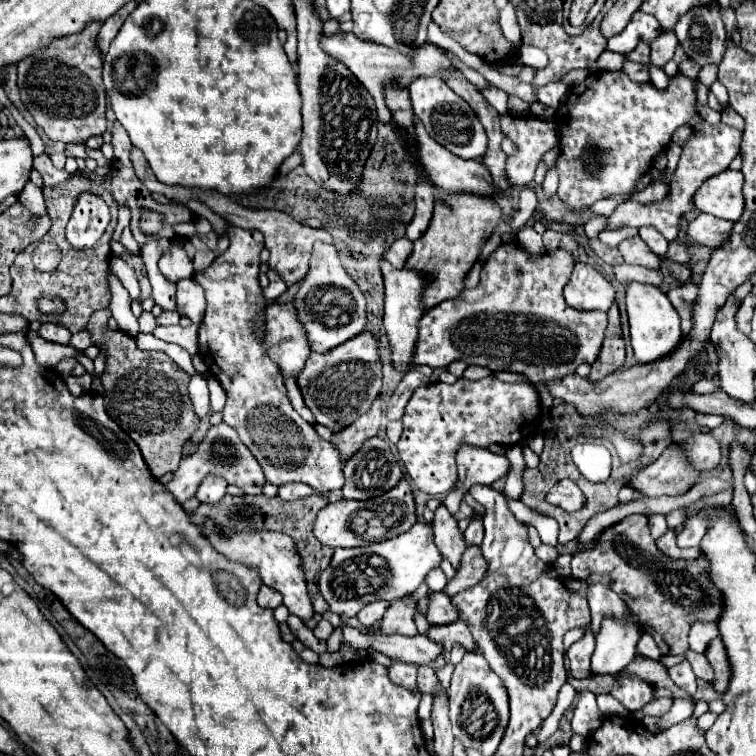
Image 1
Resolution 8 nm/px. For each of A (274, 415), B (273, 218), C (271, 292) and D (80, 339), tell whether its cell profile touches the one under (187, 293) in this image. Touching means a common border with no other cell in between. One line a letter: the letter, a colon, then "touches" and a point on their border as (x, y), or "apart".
A: touches (204, 297)
B: apart
C: apart
D: apart

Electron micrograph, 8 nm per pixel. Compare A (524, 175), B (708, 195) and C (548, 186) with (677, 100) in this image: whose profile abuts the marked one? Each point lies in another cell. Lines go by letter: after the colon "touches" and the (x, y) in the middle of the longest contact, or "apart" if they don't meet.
A: touches (556, 132)
B: apart
C: touches (558, 176)

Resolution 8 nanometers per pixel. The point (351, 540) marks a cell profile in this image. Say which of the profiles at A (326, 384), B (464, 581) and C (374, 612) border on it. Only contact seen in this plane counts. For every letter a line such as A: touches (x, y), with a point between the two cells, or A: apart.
A: apart
B: apart
C: apart

